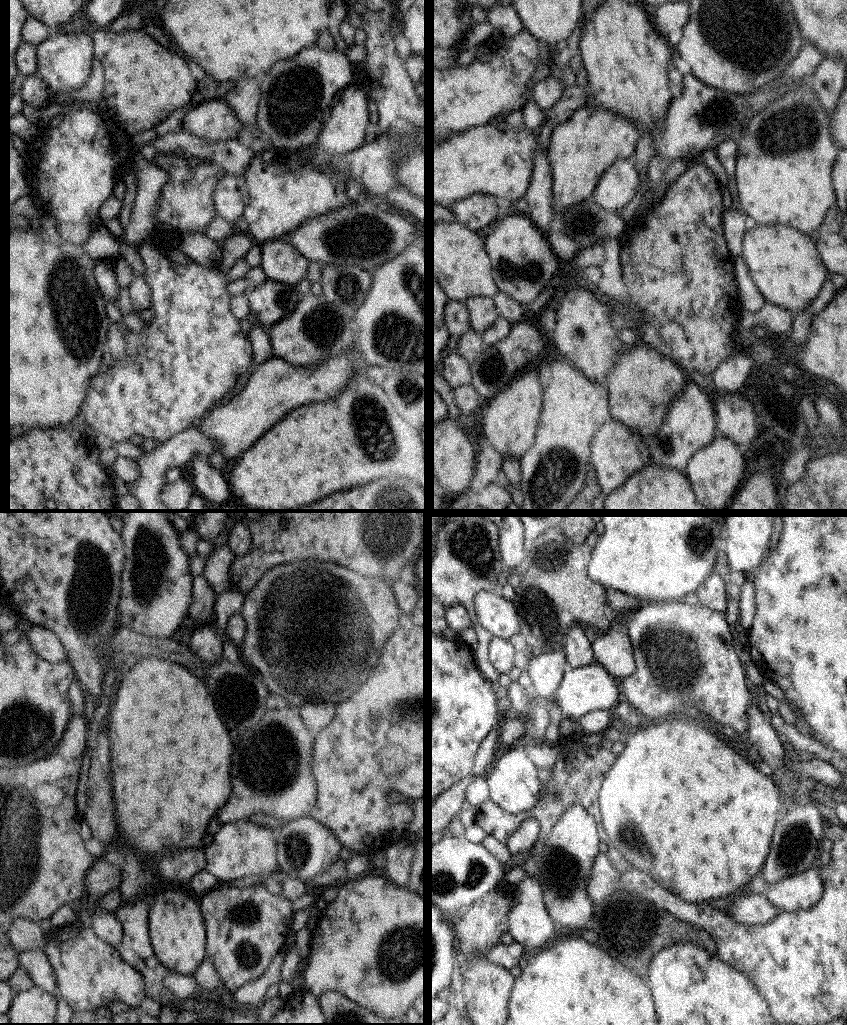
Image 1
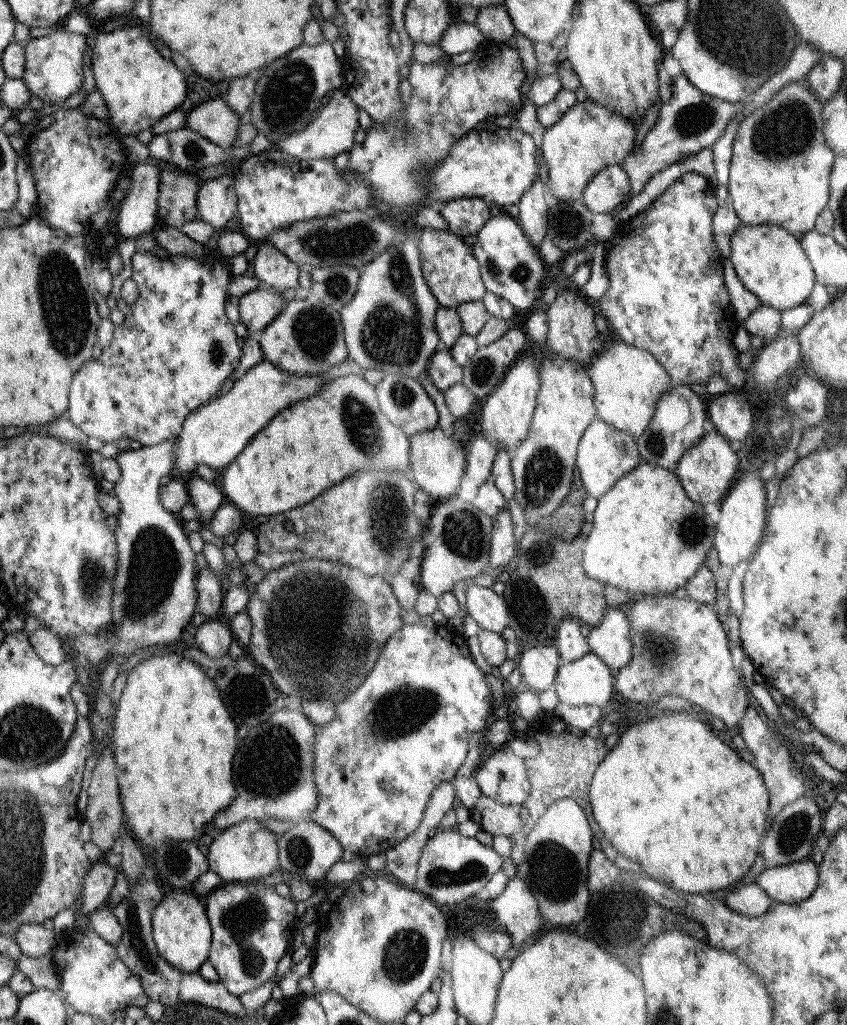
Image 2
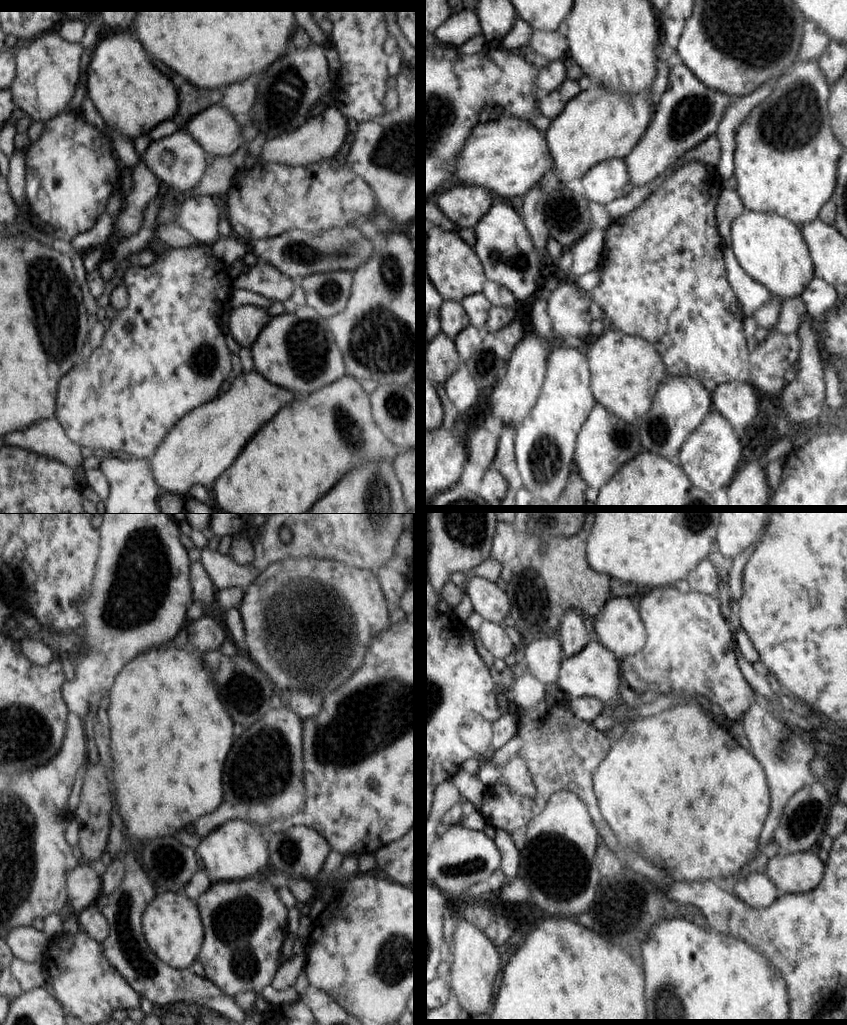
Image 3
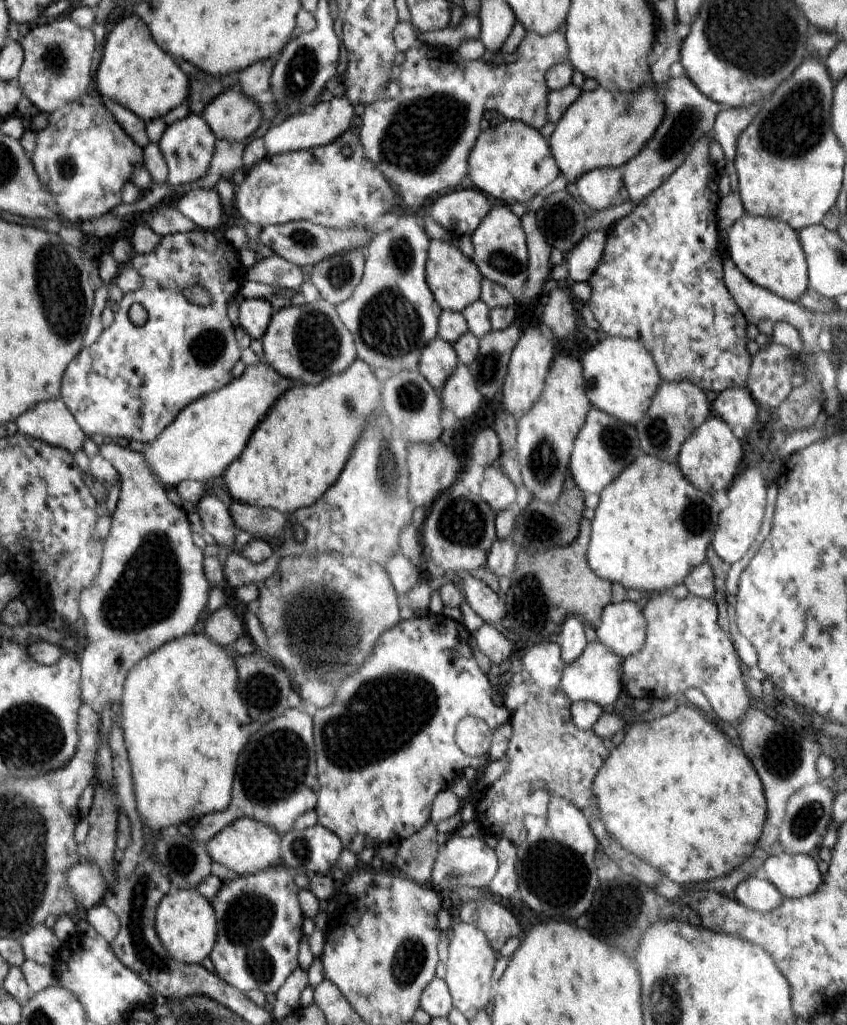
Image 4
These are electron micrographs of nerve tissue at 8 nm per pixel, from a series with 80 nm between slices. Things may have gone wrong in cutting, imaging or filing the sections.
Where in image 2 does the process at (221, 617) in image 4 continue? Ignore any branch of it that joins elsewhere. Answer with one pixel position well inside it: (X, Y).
(215, 639)

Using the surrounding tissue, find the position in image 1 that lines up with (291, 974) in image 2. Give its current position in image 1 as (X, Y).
(290, 972)

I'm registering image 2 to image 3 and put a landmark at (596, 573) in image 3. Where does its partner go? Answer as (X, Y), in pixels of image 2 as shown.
(593, 579)

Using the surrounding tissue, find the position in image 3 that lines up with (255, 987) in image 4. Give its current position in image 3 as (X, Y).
(244, 988)

